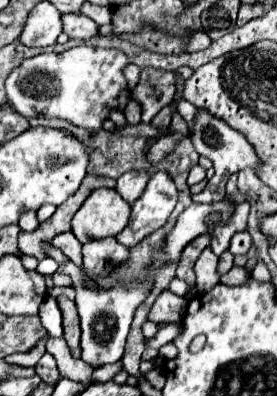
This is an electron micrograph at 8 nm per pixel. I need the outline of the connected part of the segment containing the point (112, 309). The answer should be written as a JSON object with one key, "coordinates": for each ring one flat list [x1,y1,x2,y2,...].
{"coordinates":[[67,260,61,264,61,272,69,274,73,278,73,288,77,292,75,304,79,308,81,316,81,348,83,348,83,360,91,366,103,366,117,362,123,356,125,340,129,334,129,326,135,314,135,308,145,300,145,294,149,292,149,286,113,286,111,290,87,290,81,284,81,272,79,268]]}

